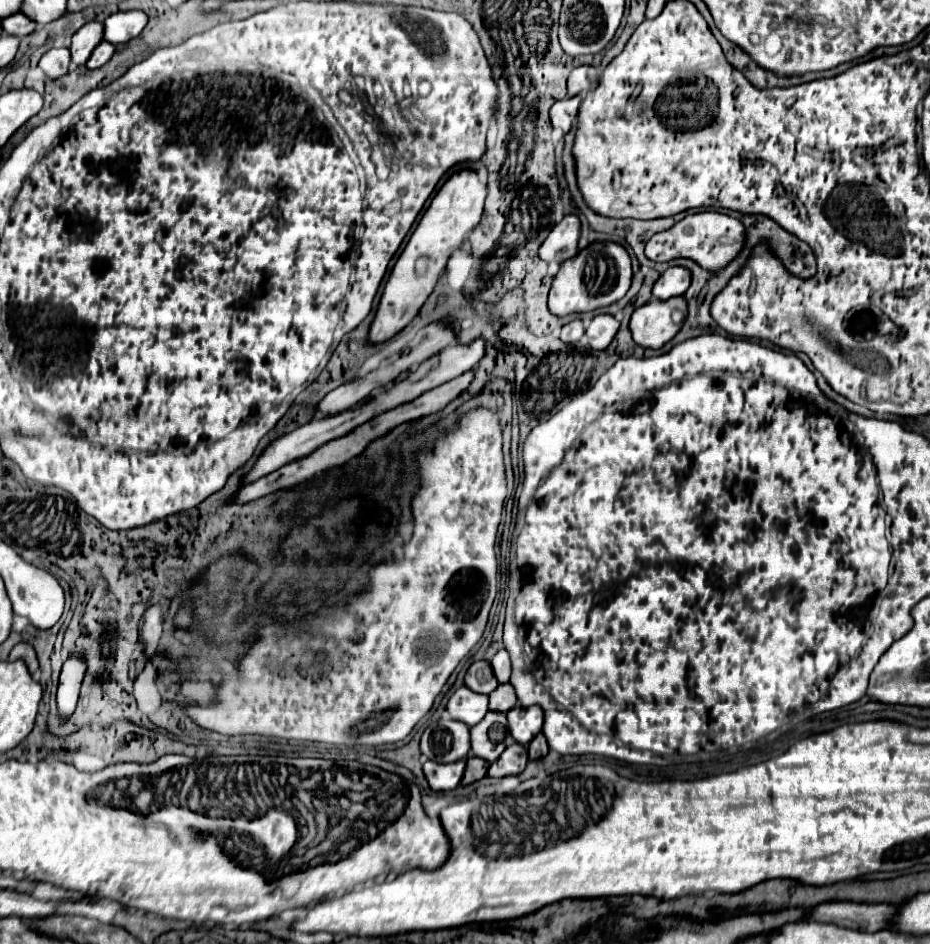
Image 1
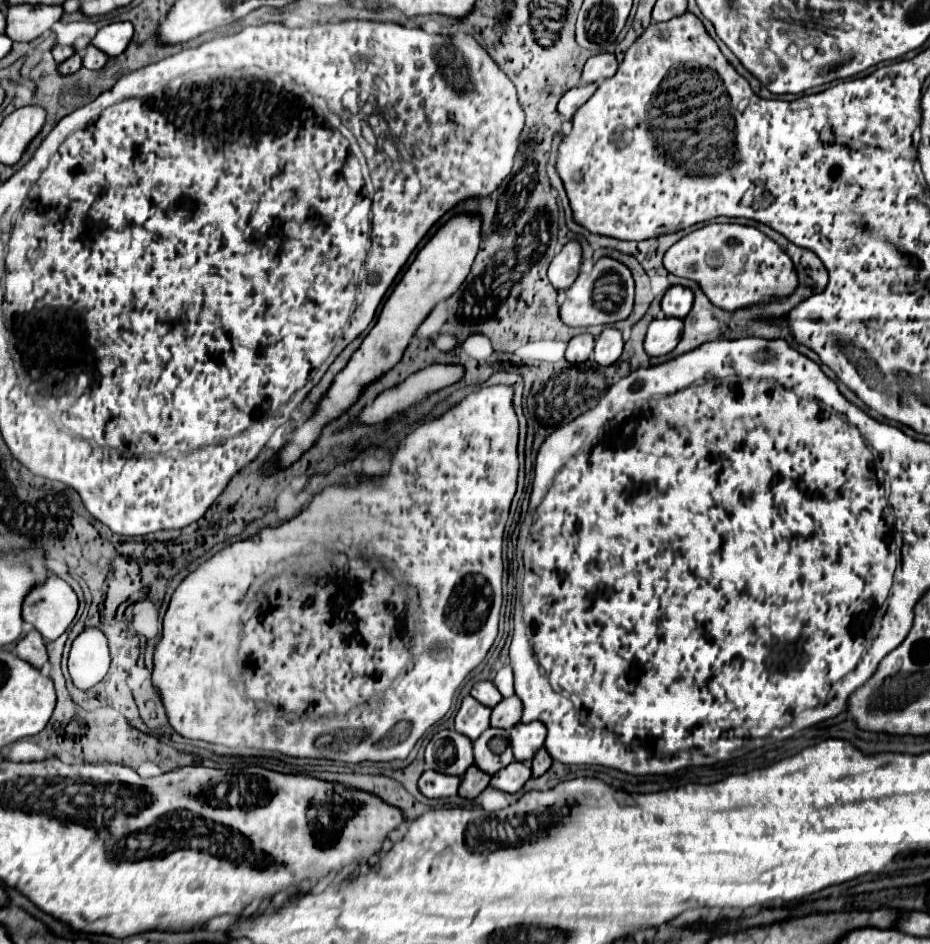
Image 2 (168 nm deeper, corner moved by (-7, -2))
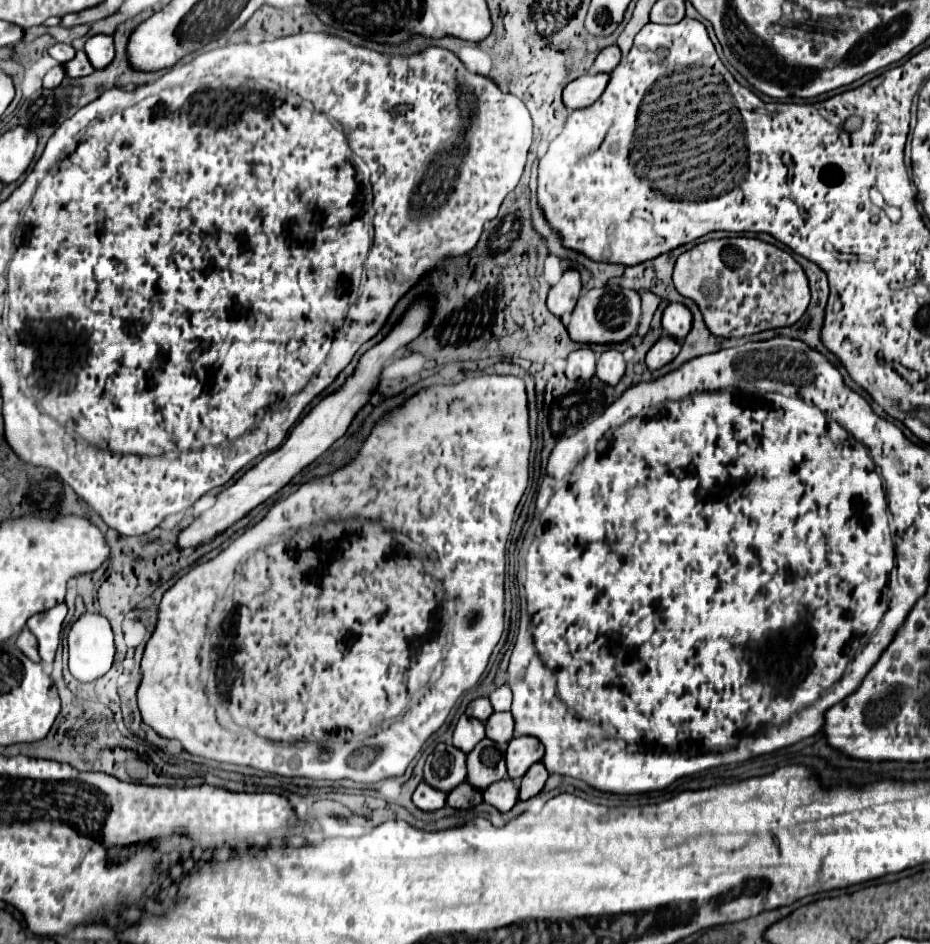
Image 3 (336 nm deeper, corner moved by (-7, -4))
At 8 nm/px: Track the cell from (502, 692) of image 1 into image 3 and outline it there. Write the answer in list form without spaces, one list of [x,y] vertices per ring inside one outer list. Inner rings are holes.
[[[510,711],[492,713],[486,721],[486,737],[496,743],[508,743],[514,737],[514,717]]]

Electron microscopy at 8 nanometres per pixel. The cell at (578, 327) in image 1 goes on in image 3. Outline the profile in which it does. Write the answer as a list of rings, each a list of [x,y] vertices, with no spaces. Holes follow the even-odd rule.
[[[590,347],[576,349],[568,355],[566,377],[570,377],[570,379],[576,379],[576,377],[590,379],[594,375],[594,365],[596,365],[596,355]]]

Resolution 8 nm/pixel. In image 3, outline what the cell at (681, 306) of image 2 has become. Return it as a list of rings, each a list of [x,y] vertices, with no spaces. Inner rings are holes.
[[[670,303],[662,315],[662,327],[668,335],[682,341],[692,327],[692,313],[684,303]]]

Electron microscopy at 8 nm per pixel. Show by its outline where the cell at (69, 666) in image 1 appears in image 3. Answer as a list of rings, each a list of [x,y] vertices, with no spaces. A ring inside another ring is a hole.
[[[84,613],[70,629],[68,649],[68,667],[74,679],[90,683],[104,677],[110,671],[114,657],[114,635],[108,619]]]

